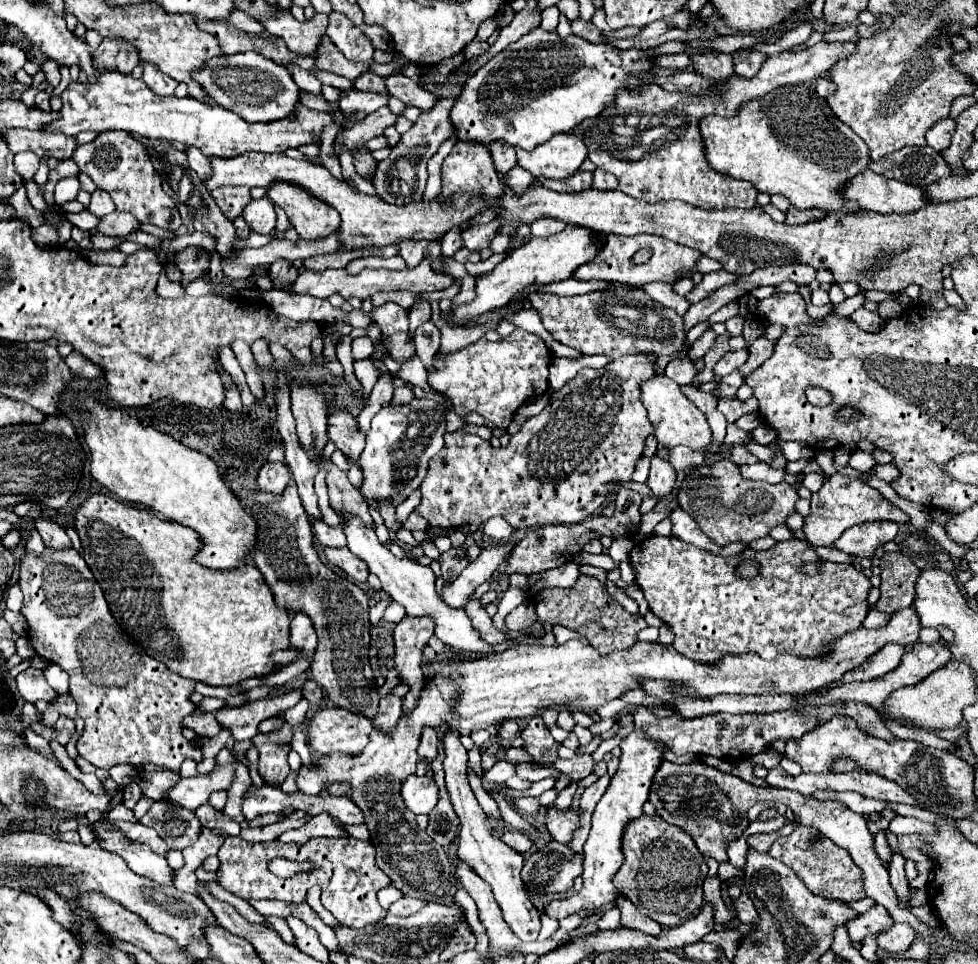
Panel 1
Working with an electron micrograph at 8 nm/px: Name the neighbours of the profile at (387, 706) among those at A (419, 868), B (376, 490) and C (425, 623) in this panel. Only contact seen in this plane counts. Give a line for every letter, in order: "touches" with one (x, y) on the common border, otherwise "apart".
A: touches (392, 726)
B: apart
C: touches (401, 706)

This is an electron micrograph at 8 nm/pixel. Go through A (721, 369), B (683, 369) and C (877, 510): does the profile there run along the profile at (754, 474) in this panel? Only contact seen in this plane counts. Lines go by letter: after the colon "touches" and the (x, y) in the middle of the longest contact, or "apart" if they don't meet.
A: apart
B: apart
C: apart

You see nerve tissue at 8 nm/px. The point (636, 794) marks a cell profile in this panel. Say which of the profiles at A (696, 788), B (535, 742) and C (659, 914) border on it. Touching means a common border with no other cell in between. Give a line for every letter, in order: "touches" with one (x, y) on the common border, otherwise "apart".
A: touches (653, 778)
B: apart
C: touches (622, 852)

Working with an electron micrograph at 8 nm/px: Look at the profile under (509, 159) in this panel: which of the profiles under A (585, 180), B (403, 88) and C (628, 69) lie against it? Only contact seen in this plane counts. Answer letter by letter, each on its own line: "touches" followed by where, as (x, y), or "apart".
A: apart
B: apart
C: touches (502, 143)

